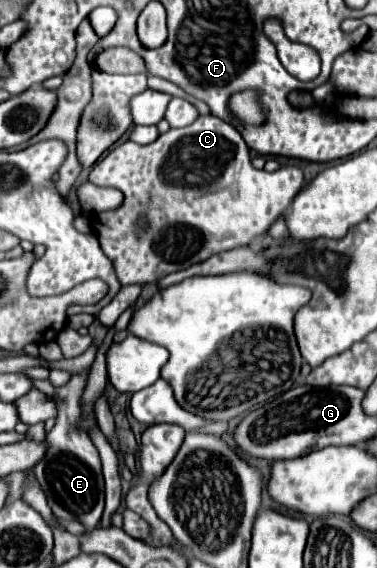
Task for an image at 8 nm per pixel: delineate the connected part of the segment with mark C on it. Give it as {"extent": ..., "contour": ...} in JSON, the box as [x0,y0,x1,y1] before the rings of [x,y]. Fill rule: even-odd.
{"extent":[89,116,303,284],"contour":[[[199,116],[191,126],[169,130],[155,142],[141,146],[125,142],[111,150],[103,160],[95,164],[89,174],[89,182],[95,186],[119,188],[125,200],[119,210],[97,214],[91,222],[93,232],[99,238],[103,252],[111,258],[119,282],[125,284],[151,284],[171,272],[189,268],[191,264],[205,262],[207,258],[251,244],[257,236],[263,236],[269,226],[289,208],[293,196],[303,186],[303,172],[297,166],[283,166],[277,172],[255,170],[249,160],[249,148],[241,132],[229,122],[215,116]],[[147,214],[149,230],[143,238],[137,238],[137,218]]]}

